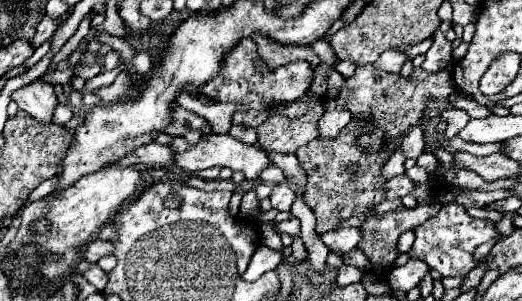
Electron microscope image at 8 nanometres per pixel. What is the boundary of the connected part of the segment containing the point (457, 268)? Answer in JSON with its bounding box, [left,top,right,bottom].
[408,199,498,277]

